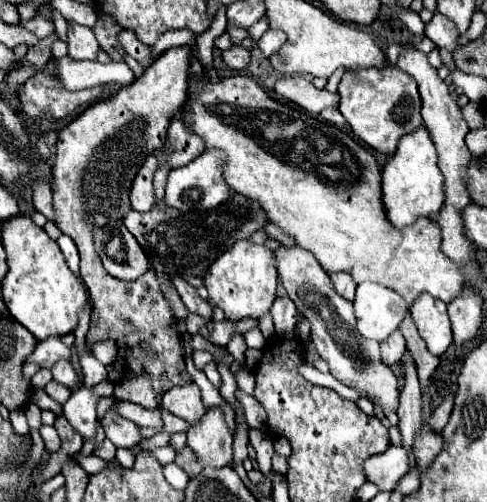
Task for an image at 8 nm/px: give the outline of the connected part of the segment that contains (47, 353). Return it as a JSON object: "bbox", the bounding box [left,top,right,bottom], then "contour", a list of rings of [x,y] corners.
{"bbox":[26,338,72,368],"contour":[[[46,338],[46,342],[38,342],[26,362],[36,362],[40,368],[52,368],[62,358],[72,360],[72,350],[60,338]]]}

